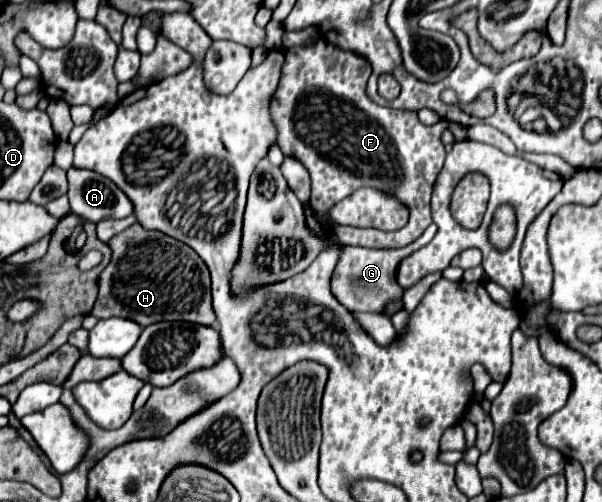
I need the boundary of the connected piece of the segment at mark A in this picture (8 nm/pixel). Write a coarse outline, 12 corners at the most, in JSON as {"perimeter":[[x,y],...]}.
{"perimeter":[[68,169],[68,199],[94,223],[124,219],[134,205],[88,169]]}

